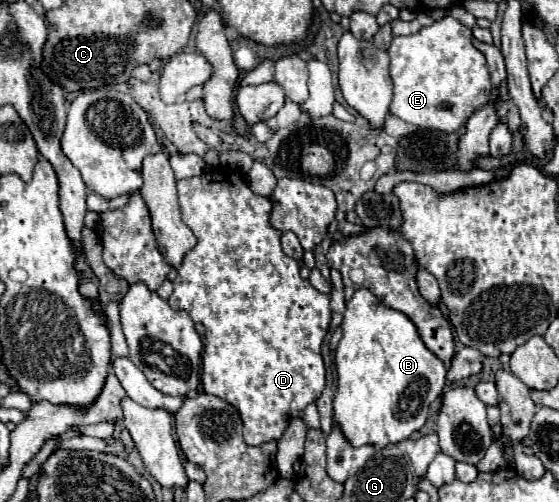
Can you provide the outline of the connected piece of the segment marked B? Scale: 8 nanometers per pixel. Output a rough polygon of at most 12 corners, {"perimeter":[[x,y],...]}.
{"perimeter":[[359,288],[335,350],[351,446],[421,430],[445,364]]}

